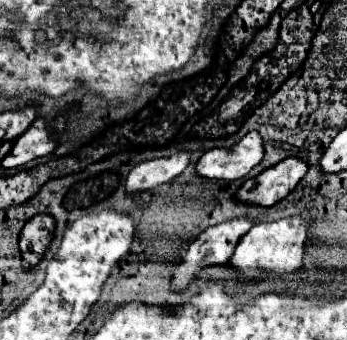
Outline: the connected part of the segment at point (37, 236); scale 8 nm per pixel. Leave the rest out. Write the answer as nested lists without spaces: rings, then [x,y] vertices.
[[[38,215],[26,223],[20,235],[24,271],[30,271],[40,263],[40,259],[48,251],[48,243],[52,241],[52,235],[54,235],[54,219],[50,215]]]

